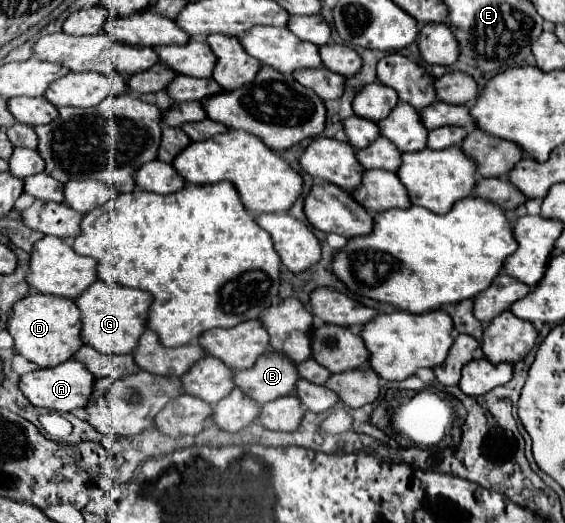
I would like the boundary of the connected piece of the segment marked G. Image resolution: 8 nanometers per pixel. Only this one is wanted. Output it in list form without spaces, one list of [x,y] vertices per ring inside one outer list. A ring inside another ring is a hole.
[[[100,279],[94,281],[78,299],[76,305],[82,313],[82,329],[80,337],[82,343],[94,347],[104,355],[124,355],[132,353],[138,345],[140,333],[146,329],[146,317],[150,307],[150,293],[130,287],[118,287],[102,283]]]

